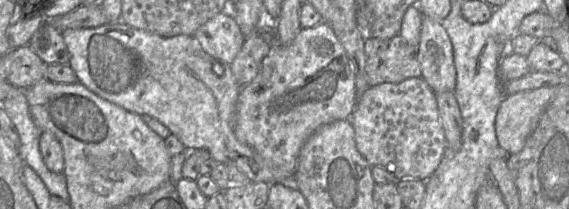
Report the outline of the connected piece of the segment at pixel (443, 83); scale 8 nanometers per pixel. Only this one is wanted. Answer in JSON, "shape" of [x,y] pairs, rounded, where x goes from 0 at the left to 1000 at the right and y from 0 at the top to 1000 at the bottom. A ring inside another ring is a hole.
{"shape":[[[742,77],[735,287],[740,368],[764,440],[798,440],[801,330],[791,177],[775,105]]]}

